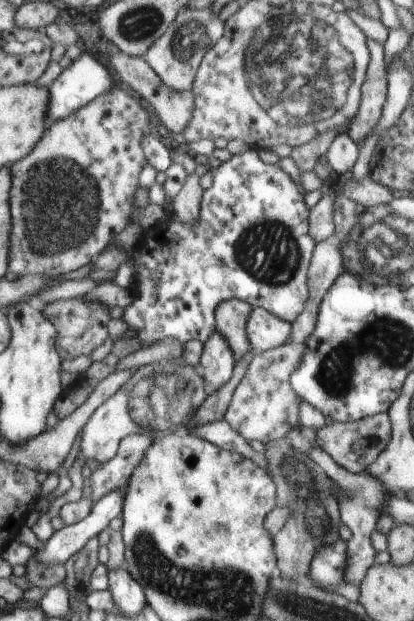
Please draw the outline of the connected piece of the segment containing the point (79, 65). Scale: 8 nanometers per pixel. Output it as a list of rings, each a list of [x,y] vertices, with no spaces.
[[[94,49],[81,52],[70,65],[67,65],[49,88],[51,92],[50,106],[48,107],[48,124],[64,119],[68,114],[74,113],[90,100],[106,93],[117,84],[116,78],[109,73],[107,65],[98,61],[94,56]]]

